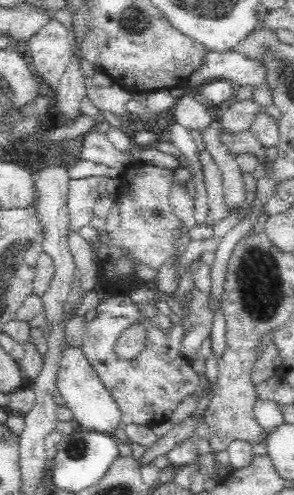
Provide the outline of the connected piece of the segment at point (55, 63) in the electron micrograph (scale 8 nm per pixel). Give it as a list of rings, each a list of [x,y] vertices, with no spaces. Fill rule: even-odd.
[[[54,19],[30,39],[28,47],[32,65],[35,73],[40,75],[41,83],[48,83],[51,89],[56,89],[61,75],[68,69],[72,59],[67,29]]]

